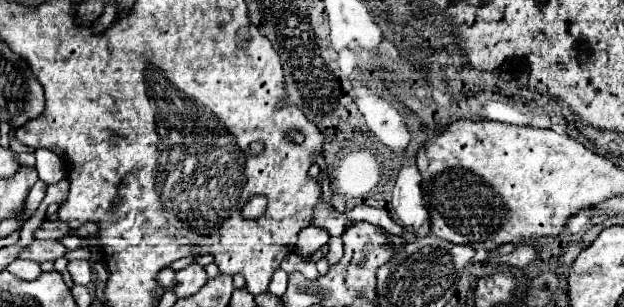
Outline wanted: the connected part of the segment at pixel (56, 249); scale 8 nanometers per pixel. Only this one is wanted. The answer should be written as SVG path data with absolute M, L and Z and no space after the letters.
M33 240L21 254L19 258L29 258L35 262L45 262L45 260L57 260L65 256L67 248L59 240Z

